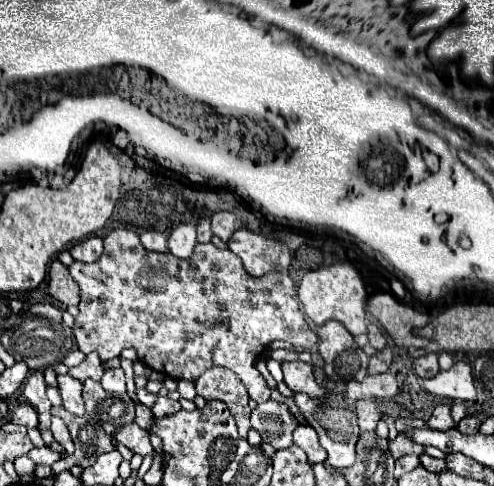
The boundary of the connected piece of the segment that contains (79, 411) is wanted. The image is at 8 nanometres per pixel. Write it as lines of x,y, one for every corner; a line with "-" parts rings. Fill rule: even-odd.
58,375
58,389
62,395
62,407
72,415
84,417
84,397
82,397
82,383
72,379
70,375

